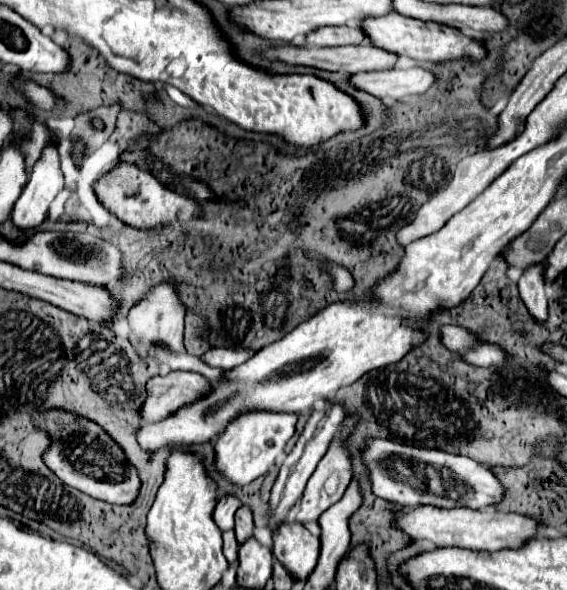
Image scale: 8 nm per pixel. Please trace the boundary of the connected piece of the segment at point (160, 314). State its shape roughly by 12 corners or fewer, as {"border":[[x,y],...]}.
{"border":[[177,283],[155,285],[129,309],[131,343],[183,347]]}

